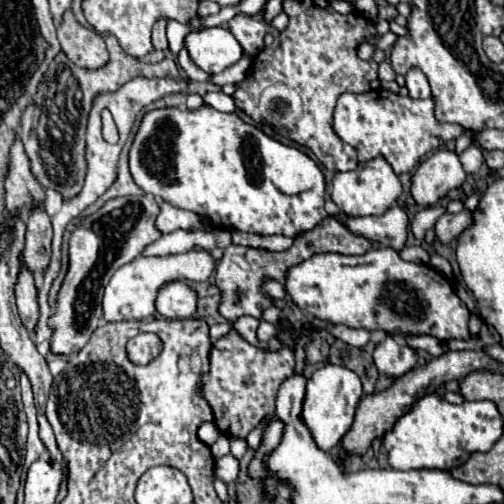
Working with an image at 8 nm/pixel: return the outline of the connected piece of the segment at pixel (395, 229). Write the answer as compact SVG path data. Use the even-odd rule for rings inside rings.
M391 206L381 216L365 216L365 218L347 218L345 226L359 236L365 236L377 244L389 246L393 250L401 250L407 234L409 234L409 216L403 208Z

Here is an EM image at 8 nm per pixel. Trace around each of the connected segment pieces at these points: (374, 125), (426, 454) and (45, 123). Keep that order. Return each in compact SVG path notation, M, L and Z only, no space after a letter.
M371 90L365 94L341 94L333 112L335 134L357 148L359 162L385 158L395 174L409 172L425 154L445 146L451 138L459 138L465 128L457 124L441 124L435 120L435 100L415 100L411 96L393 94L389 90Z
M437 394L423 396L411 412L395 422L395 428L385 434L383 444L389 454L389 466L395 470L437 468L453 470L467 462L473 452L487 452L503 432L503 418L493 402L463 402L449 404Z
M107 36L107 50L109 50L109 64L101 70L81 70L65 58L61 52L49 66L45 74L45 82L41 84L41 90L35 98L33 110L27 108L23 114L21 124L21 140L25 146L25 152L31 162L31 174L37 178L37 182L47 190L59 192L65 200L75 198L87 176L87 160L85 160L85 134L87 134L87 118L91 112L91 106L99 94L111 94L117 92L123 84L129 80L143 76L143 78L167 78L169 70L163 72L163 68L145 64L141 60L129 60L129 54L125 54L117 42L115 36Z

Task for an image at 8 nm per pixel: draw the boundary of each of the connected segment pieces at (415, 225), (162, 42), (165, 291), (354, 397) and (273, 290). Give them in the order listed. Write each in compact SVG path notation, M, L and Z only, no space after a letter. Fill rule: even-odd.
M431 206L431 208L425 208L421 212L415 214L415 218L411 220L411 230L417 238L423 238L425 236L425 230L429 230L431 226L435 226L437 218L445 212L445 206Z
M161 18L153 26L152 43L155 50L164 50L168 48L168 40L166 36L166 26L168 19Z
M169 282L169 286L161 288L157 296L157 312L169 320L191 318L195 312L197 296L185 282Z
M325 364L323 368L315 370L313 376L307 380L303 418L305 418L305 424L309 426L313 438L317 438L317 444L323 450L331 452L341 442L341 438L351 430L361 398L363 398L361 380L353 370L349 370L345 366Z
M267 280L267 282L265 282L265 292L267 292L269 296L277 298L277 300L283 300L283 298L287 296L287 292L285 292L283 284L279 284L277 280Z

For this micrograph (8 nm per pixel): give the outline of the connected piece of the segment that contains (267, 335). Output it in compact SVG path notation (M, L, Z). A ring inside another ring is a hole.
M261 320L261 326L257 330L257 338L261 338L261 344L267 344L271 338L277 336L277 332L279 332L279 328L275 324Z

